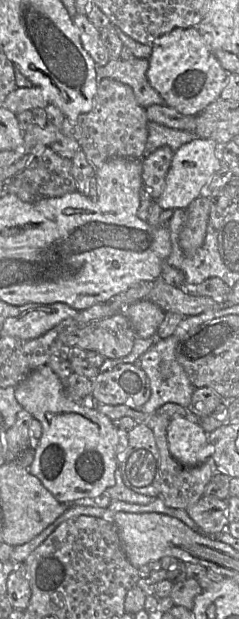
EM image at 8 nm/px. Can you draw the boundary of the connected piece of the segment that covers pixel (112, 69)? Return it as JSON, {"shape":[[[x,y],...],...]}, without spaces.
{"shape":[[[134,57],[131,60],[110,59],[104,66],[97,65],[99,80],[110,78],[132,88],[136,101],[146,108],[154,104],[164,104],[163,98],[150,85],[147,79],[149,61],[145,58]]]}

